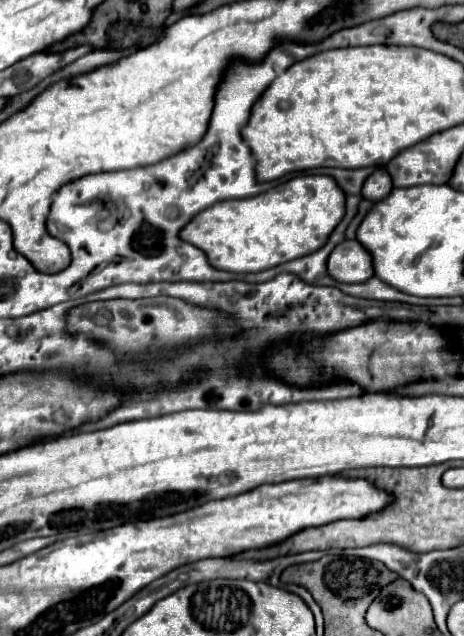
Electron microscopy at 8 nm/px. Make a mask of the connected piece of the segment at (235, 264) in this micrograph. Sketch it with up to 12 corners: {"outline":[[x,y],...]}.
{"outline":[[330,176],[222,200],[180,230],[216,270],[316,252],[344,216]]}

